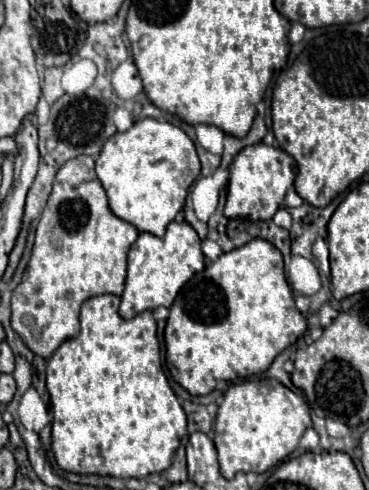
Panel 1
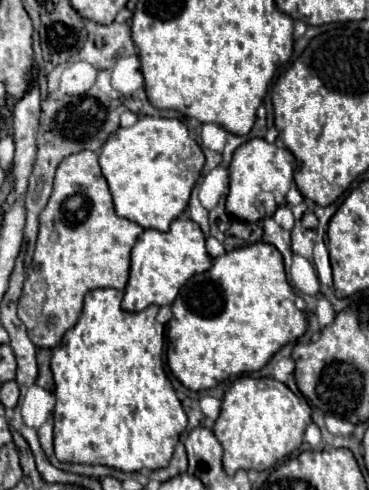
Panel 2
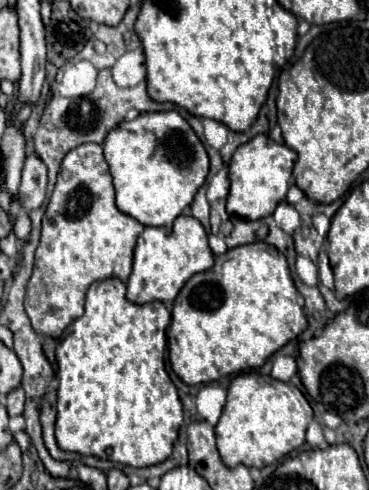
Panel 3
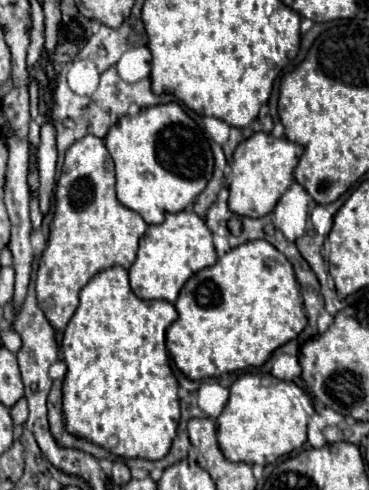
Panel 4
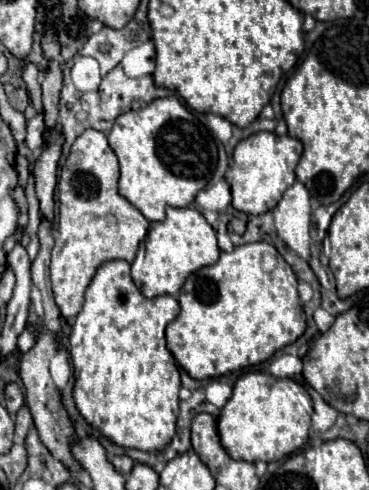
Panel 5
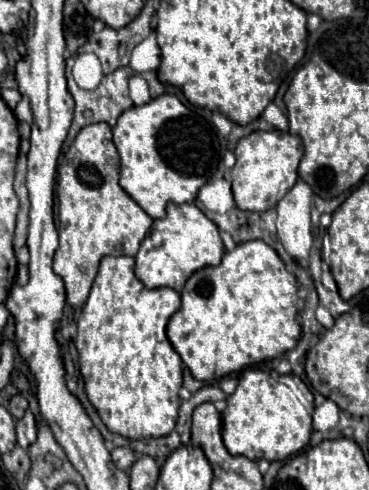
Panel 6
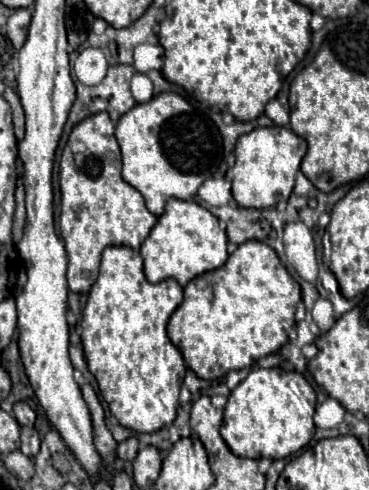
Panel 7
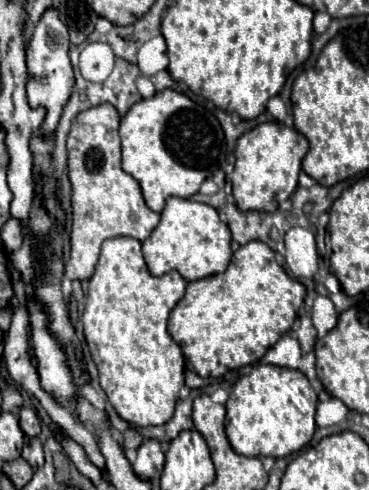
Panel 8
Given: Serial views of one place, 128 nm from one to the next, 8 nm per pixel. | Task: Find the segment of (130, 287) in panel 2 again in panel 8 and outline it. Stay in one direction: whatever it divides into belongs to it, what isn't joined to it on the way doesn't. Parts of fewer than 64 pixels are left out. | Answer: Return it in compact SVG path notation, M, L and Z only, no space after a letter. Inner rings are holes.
M168 198L160 216L160 224L142 242L146 266L154 276L176 270L184 280L192 282L212 274L222 274L228 268L232 258L232 236L228 226L218 218L216 208L186 198Z

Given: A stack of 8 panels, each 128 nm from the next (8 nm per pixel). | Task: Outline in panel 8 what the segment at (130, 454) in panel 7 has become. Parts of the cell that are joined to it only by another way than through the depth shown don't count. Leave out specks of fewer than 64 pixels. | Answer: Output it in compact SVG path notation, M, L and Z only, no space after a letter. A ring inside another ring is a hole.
M128 428L124 432L124 448L138 448L142 444L142 436L136 428Z

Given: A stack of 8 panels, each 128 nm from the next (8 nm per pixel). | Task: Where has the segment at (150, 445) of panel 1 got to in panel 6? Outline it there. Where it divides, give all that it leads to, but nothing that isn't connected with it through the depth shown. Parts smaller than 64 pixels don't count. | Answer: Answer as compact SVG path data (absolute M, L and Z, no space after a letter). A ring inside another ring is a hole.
M104 256L78 318L78 364L88 400L110 432L126 438L158 438L174 430L178 418L178 390L182 360L166 338L166 324L180 308L180 294L172 288L144 288L134 274L134 258Z

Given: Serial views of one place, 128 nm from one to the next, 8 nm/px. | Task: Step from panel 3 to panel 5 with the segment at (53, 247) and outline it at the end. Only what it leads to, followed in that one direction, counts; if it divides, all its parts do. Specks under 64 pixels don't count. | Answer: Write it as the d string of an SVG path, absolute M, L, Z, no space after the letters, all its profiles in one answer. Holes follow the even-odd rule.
M88 128L72 144L64 170L58 180L60 218L56 228L56 244L52 248L50 282L62 318L74 318L82 304L84 292L102 262L122 258L132 262L150 222L118 192L118 158L112 152L104 132Z

